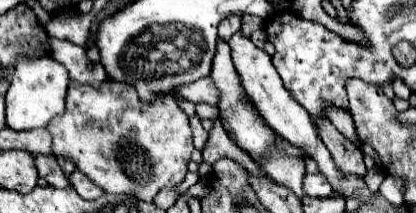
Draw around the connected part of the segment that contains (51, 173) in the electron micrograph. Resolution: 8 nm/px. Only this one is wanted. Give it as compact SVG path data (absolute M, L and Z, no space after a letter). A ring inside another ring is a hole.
M35 154L33 158L35 158L35 166L37 166L37 170L39 170L39 176L45 178L51 186L65 188L65 186L69 184L67 176L65 176L63 170L59 168L59 164L57 164L57 160L55 160L53 154L49 154L49 156L45 156L45 154Z

